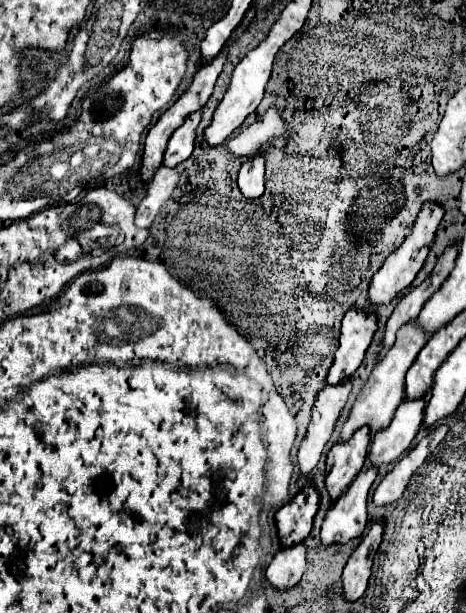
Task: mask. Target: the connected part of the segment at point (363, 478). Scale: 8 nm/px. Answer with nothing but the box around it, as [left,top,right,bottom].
[320,466,376,546]

